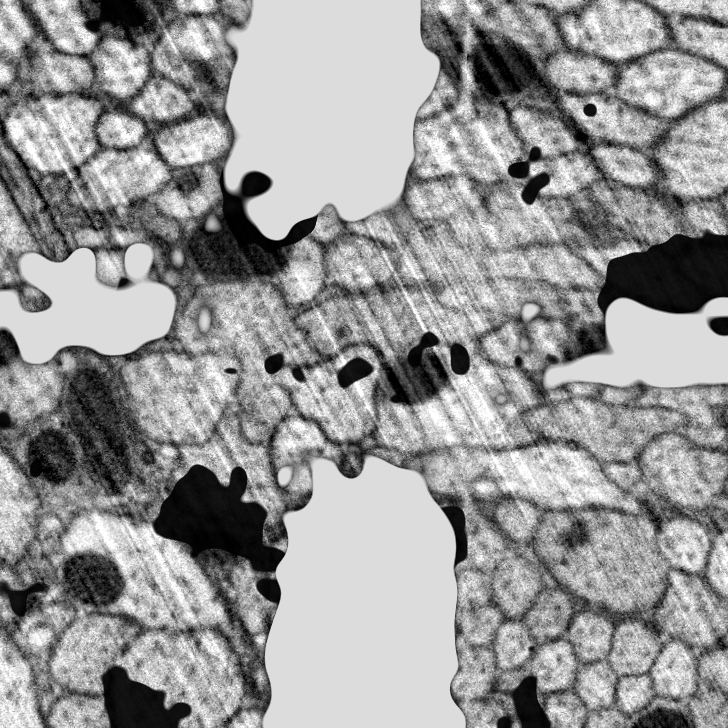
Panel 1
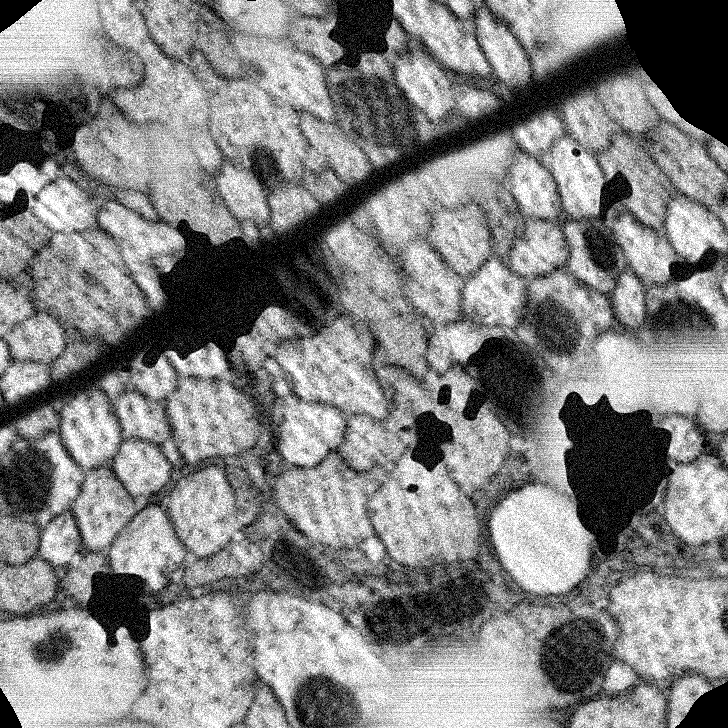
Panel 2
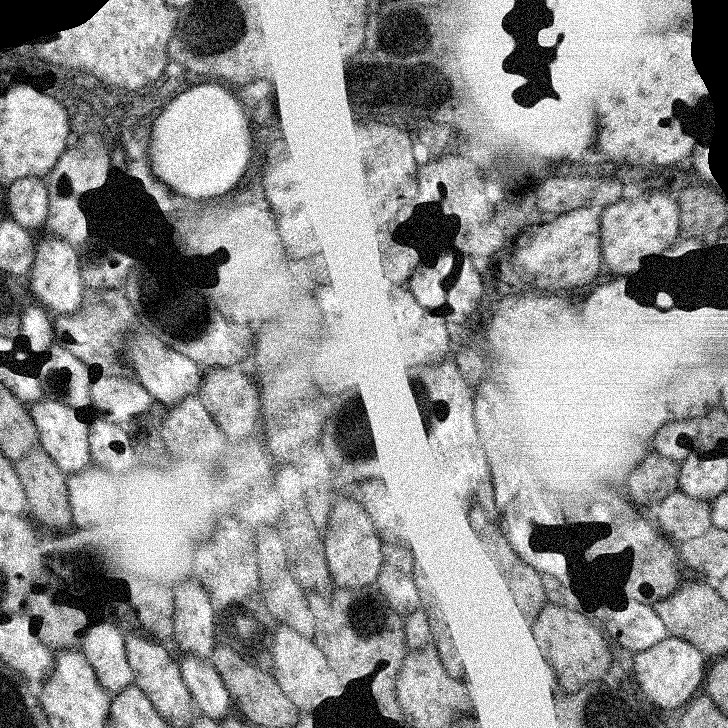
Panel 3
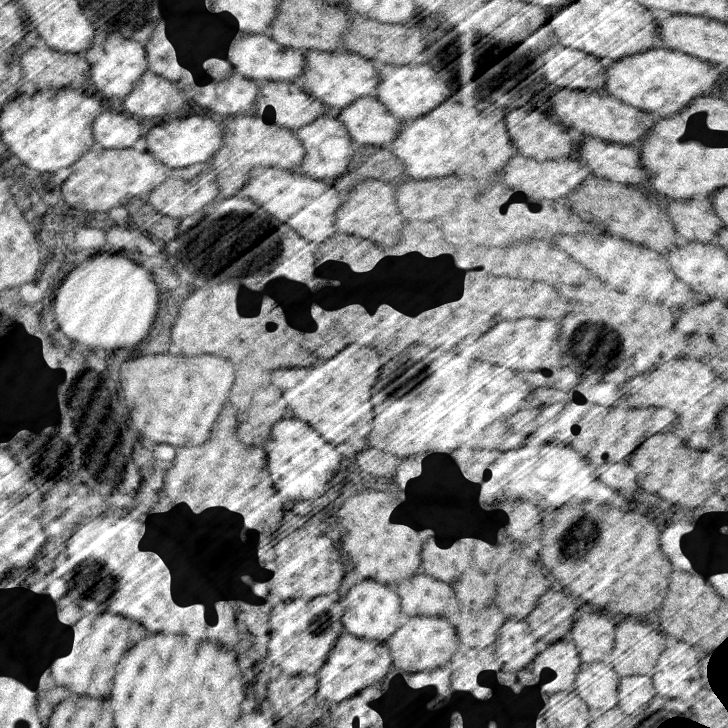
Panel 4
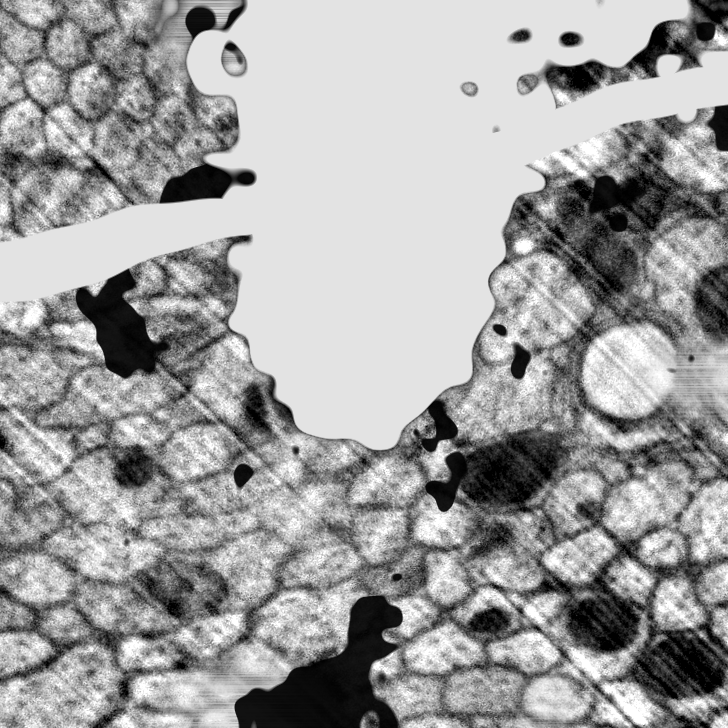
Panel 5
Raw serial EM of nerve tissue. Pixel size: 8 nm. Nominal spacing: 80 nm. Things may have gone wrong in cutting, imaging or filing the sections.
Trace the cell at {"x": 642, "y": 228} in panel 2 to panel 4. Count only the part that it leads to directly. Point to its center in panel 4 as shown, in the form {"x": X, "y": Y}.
{"x": 257, "y": 58}

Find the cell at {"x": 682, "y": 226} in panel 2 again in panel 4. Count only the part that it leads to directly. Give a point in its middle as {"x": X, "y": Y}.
{"x": 238, "y": 4}

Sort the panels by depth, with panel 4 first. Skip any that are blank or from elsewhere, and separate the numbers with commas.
4, 1, 3, 5, 2

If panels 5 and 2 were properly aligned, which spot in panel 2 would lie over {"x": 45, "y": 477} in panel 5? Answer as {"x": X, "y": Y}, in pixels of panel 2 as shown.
{"x": 201, "y": 95}

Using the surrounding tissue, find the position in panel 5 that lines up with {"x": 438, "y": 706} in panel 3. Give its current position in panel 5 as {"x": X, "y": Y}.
{"x": 26, "y": 450}

